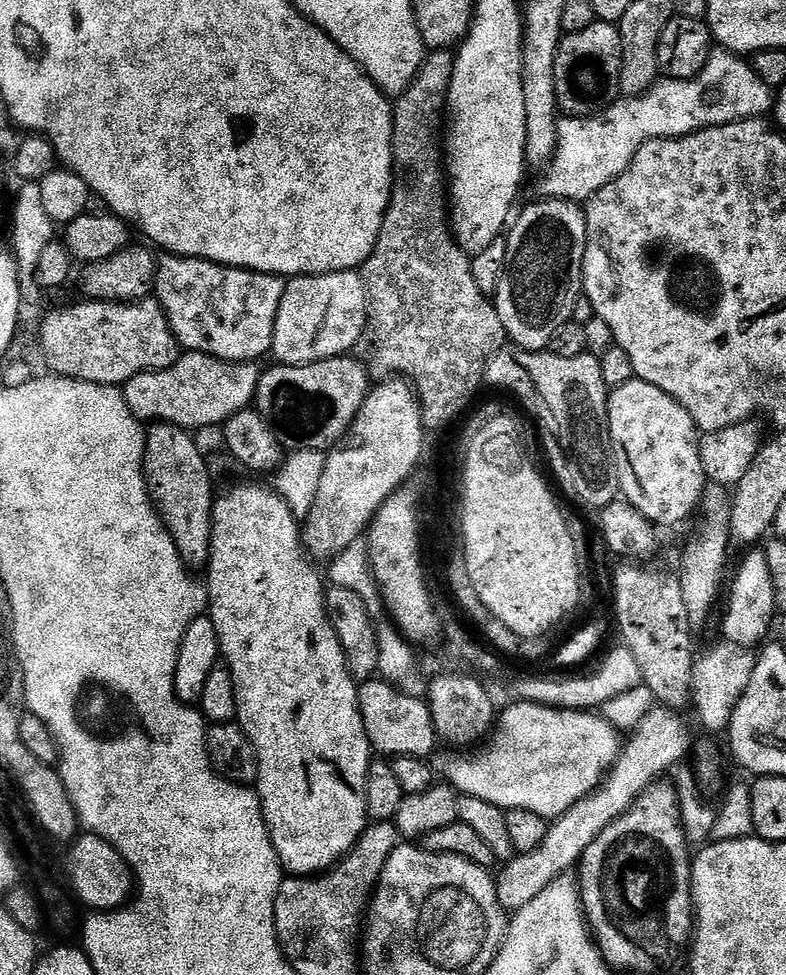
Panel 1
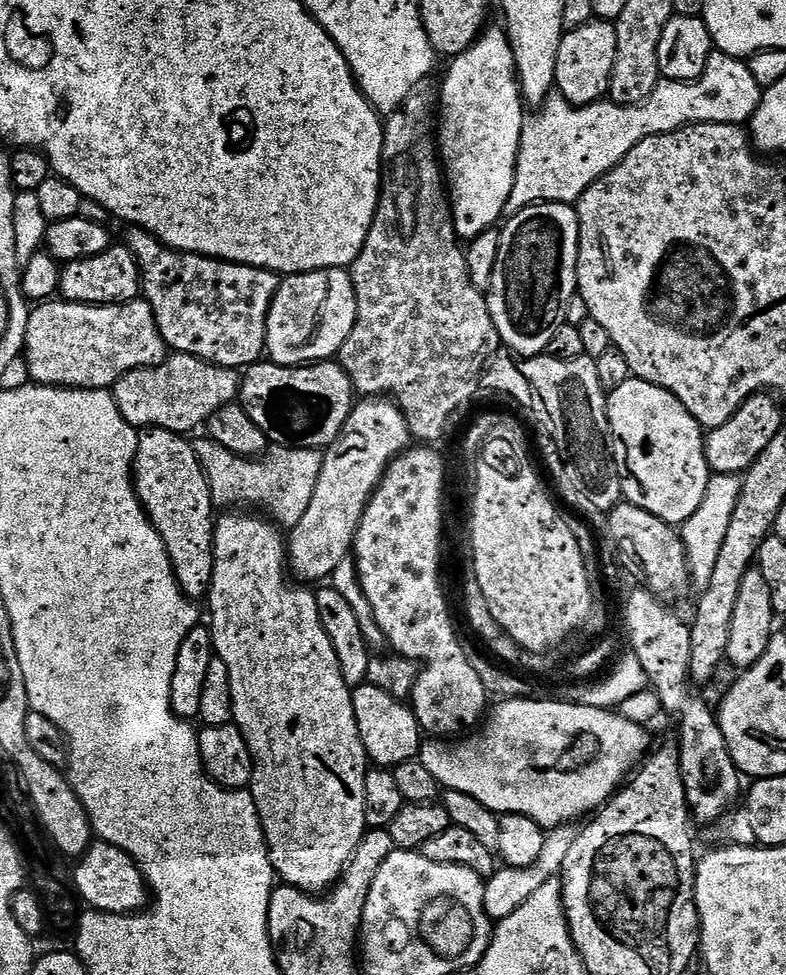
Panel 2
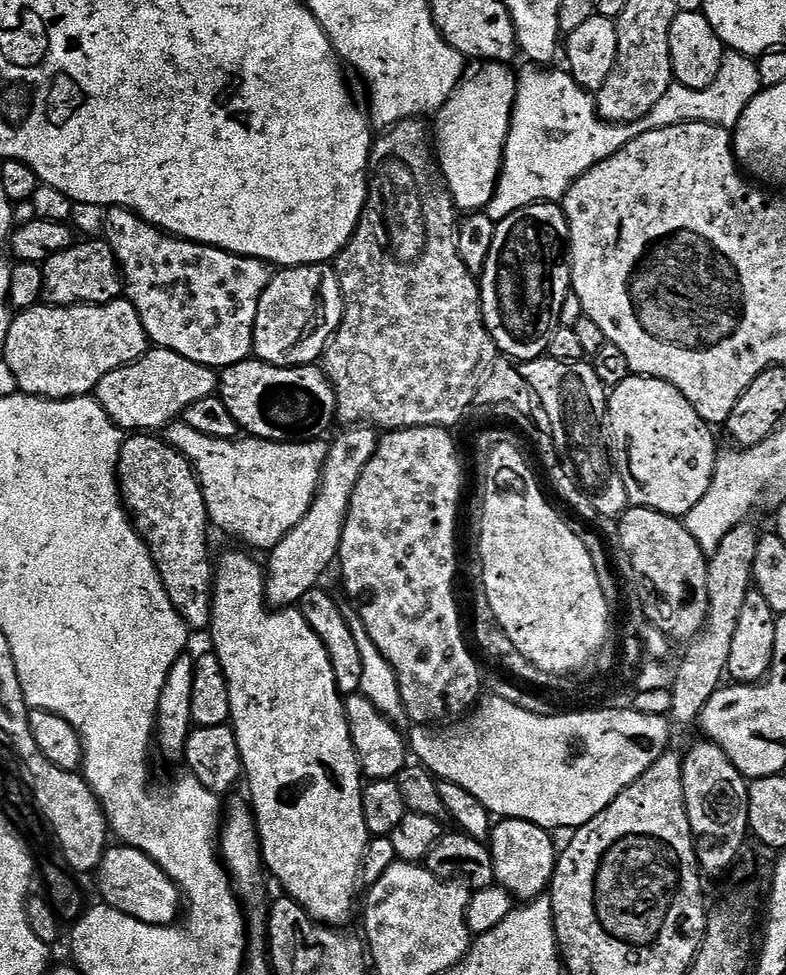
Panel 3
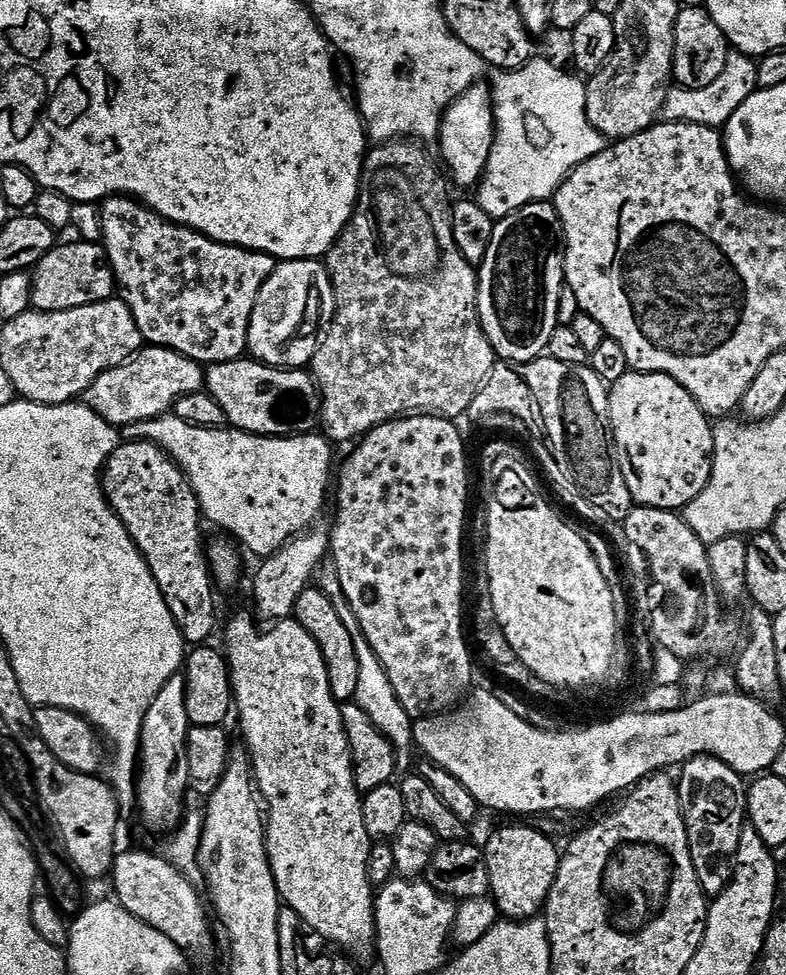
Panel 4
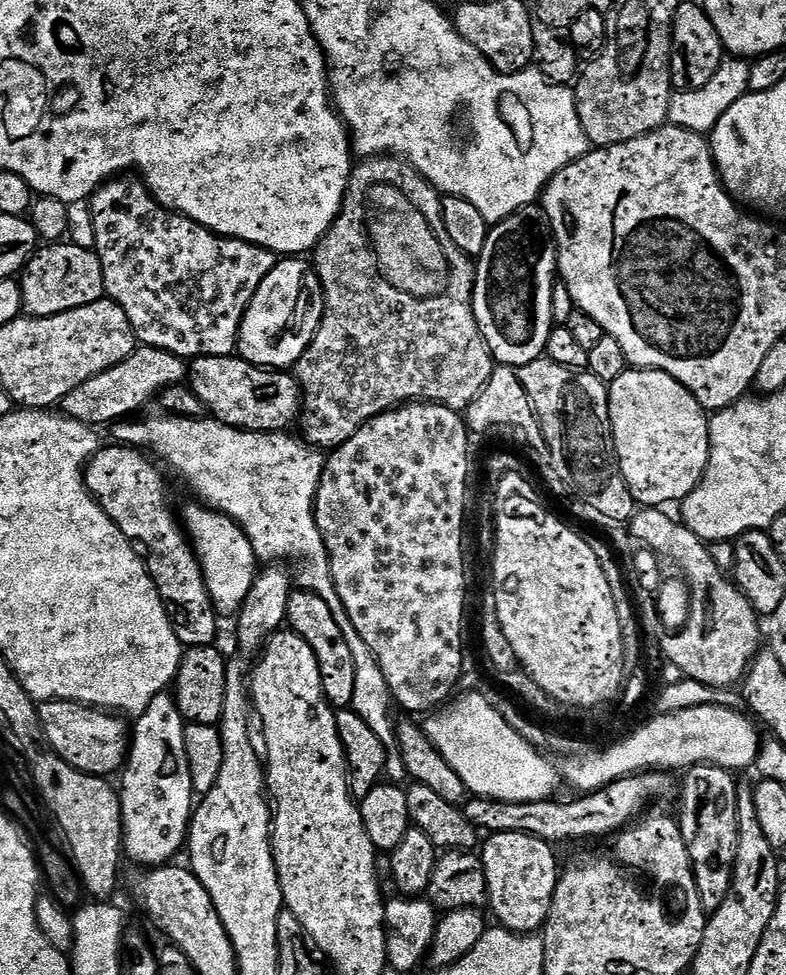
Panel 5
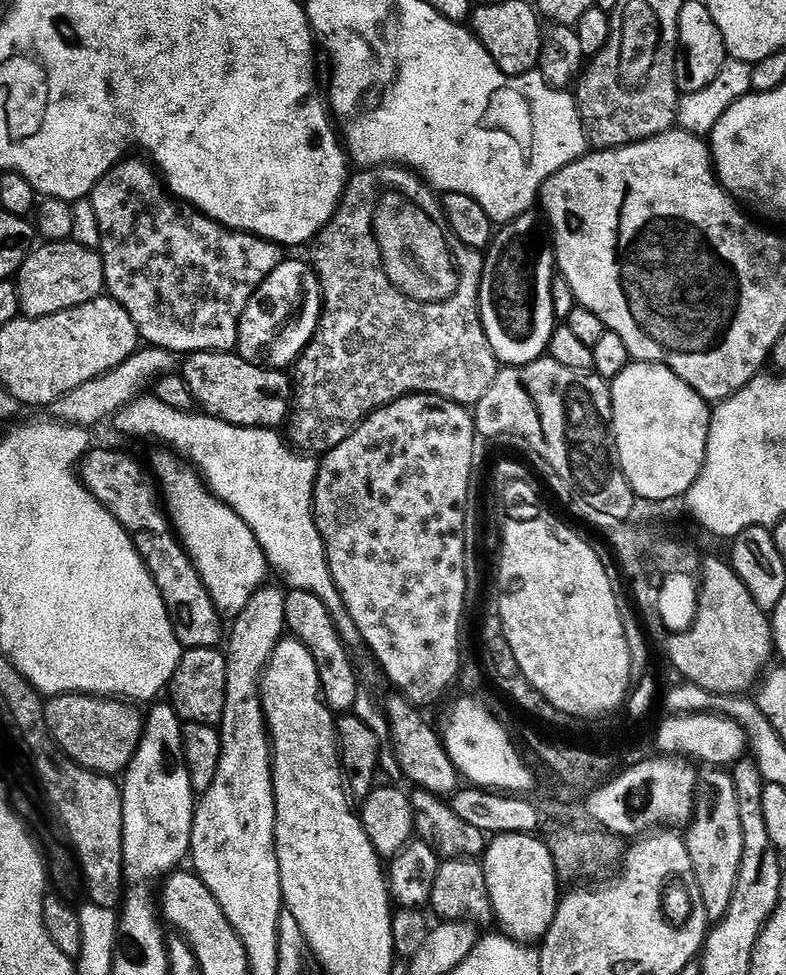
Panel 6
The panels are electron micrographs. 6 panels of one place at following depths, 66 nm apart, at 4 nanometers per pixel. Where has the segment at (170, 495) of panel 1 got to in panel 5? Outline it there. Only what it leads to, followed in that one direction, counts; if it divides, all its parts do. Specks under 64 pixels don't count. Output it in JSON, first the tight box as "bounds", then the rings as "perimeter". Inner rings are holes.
{"bounds":[84,442,216,649],"perimeter":[[[115,442],[109,445],[109,448],[107,445],[95,452],[84,469],[89,492],[128,540],[137,545],[145,544],[156,555],[147,557],[148,572],[152,575],[154,586],[158,586],[158,594],[172,619],[174,634],[178,634],[180,643],[185,649],[215,645],[216,608],[204,581],[200,560],[192,551],[177,513],[176,516],[172,513],[165,469],[147,451]]]}

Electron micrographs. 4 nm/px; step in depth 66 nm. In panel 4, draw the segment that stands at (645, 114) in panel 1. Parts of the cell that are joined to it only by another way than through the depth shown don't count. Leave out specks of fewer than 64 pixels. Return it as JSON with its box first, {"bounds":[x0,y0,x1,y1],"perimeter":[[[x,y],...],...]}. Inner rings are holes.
{"bounds":[478,51,758,220],"perimeter":[[[729,51],[726,70],[722,70],[722,74],[718,74],[718,79],[710,82],[710,86],[702,90],[690,90],[679,86],[668,89],[663,119],[674,124],[701,124],[717,130],[723,129],[734,110],[738,110],[738,106],[742,106],[742,102],[746,102],[750,94],[758,91],[756,65],[757,61],[753,57],[745,56],[743,52]],[[533,58],[520,68],[497,71],[496,77],[490,80],[492,107],[496,114],[496,137],[478,185],[478,202],[492,220],[506,218],[527,204],[551,201],[568,173],[606,147],[606,137],[594,130],[586,114],[585,81],[569,72],[563,72],[548,60]]]}

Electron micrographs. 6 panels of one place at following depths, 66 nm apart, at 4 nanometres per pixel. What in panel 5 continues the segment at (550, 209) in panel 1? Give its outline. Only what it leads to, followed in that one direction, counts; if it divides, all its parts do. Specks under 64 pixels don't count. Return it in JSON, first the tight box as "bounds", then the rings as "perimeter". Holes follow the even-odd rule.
{"bounds":[472,207,557,368],"perimeter":[[[543,207],[523,208],[500,224],[491,225],[484,252],[476,264],[476,289],[472,295],[472,305],[478,326],[497,365],[517,368],[545,355],[548,339],[554,327],[552,303],[557,282],[556,236],[552,232],[552,224],[548,221]]]}

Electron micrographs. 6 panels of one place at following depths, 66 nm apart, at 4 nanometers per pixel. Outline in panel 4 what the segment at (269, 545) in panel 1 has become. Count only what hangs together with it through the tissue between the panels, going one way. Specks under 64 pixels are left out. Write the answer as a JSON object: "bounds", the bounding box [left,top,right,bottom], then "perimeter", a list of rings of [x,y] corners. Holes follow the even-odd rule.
{"bounds":[223,615,376,957],"perimeter":[[[251,615],[236,616],[228,624],[224,632],[223,651],[226,653],[228,670],[232,673],[232,699],[234,712],[240,715],[240,732],[244,735],[243,743],[248,749],[252,762],[254,783],[266,805],[266,843],[268,845],[268,861],[280,891],[281,901],[292,908],[307,922],[308,925],[329,945],[339,946],[349,957],[372,956],[376,942],[376,923],[374,922],[374,884],[368,877],[368,859],[372,856],[373,841],[366,830],[366,822],[362,818],[362,792],[356,789],[356,776],[352,763],[352,752],[348,749],[346,730],[340,713],[341,705],[334,698],[330,690],[330,678],[326,670],[326,662],[322,658],[322,650],[318,650],[318,642],[310,638],[310,634],[294,618],[277,620],[271,625],[269,632],[259,632],[256,629],[257,621]]]}

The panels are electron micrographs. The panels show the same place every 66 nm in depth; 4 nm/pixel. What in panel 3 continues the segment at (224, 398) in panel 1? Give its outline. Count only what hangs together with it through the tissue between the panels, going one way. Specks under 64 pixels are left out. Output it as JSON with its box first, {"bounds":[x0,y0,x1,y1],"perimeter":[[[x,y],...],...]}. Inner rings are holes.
{"bounds":[94,347,217,430],"perimeter":[[[153,347],[133,364],[110,370],[98,382],[94,398],[121,430],[164,430],[177,423],[194,402],[202,402],[202,398],[215,396],[217,392],[217,369],[190,362],[190,358],[174,354],[174,350]]]}

